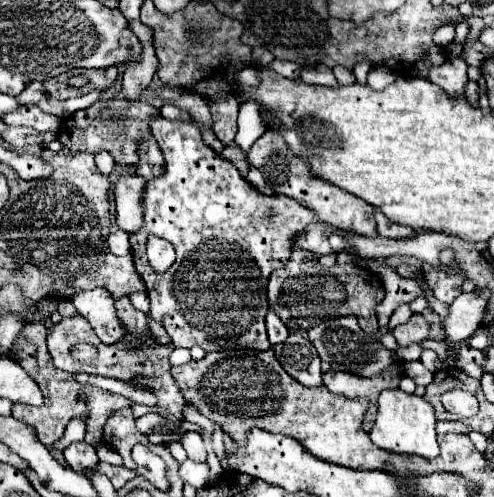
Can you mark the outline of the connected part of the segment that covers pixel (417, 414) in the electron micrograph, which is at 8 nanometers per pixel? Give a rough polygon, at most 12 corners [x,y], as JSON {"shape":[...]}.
{"shape":[[379,395],[371,441],[391,453],[439,455],[431,403]]}

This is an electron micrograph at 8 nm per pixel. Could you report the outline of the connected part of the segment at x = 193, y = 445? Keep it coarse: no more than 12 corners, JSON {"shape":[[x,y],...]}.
{"shape":[[189,431],[179,441],[187,457],[207,461],[207,449],[199,433]]}

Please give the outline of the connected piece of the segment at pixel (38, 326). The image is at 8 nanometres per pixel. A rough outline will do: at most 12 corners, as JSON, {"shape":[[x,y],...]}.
{"shape":[[43,323],[23,327],[19,365],[45,405],[13,405],[51,447],[71,417],[87,417],[77,381],[51,363]]}

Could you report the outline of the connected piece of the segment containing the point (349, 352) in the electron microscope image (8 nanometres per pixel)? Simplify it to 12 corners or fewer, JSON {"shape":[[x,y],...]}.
{"shape":[[353,315],[321,321],[309,341],[331,369],[375,377],[393,353]]}

